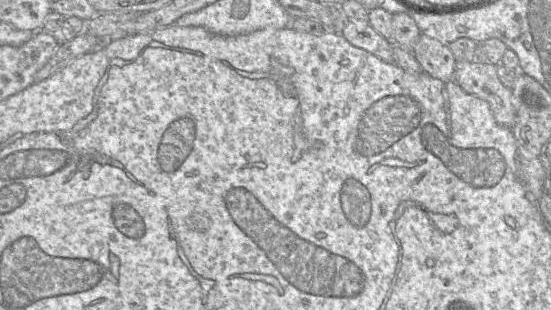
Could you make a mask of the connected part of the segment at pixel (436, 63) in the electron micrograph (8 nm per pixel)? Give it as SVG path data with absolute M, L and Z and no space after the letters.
M421 33L413 54L422 70L442 81L454 80L456 59L448 45Z

